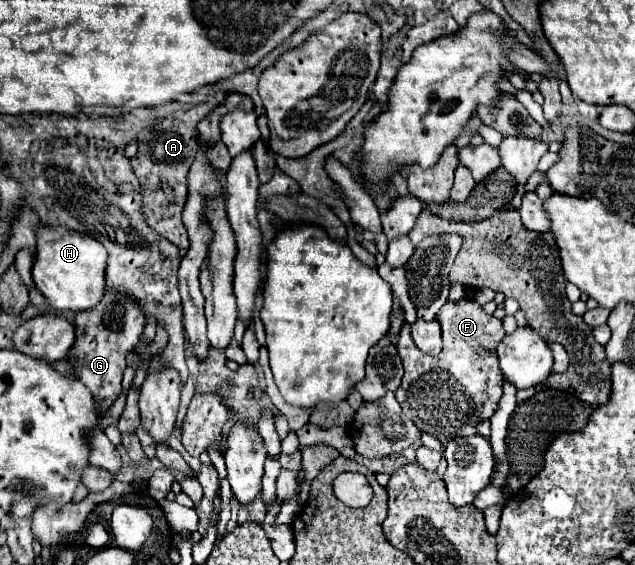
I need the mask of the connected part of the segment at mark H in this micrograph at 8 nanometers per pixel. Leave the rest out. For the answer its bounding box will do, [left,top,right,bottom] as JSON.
[32,227,108,311]

